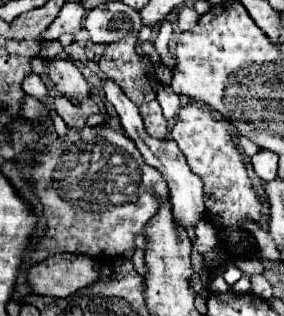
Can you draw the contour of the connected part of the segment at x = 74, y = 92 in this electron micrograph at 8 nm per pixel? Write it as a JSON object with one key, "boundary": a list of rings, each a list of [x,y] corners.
{"boundary":[[[56,60],[48,64],[48,76],[52,78],[56,90],[66,98],[76,98],[78,102],[84,102],[90,98],[88,84],[82,76],[82,72],[76,68],[74,62]]]}

